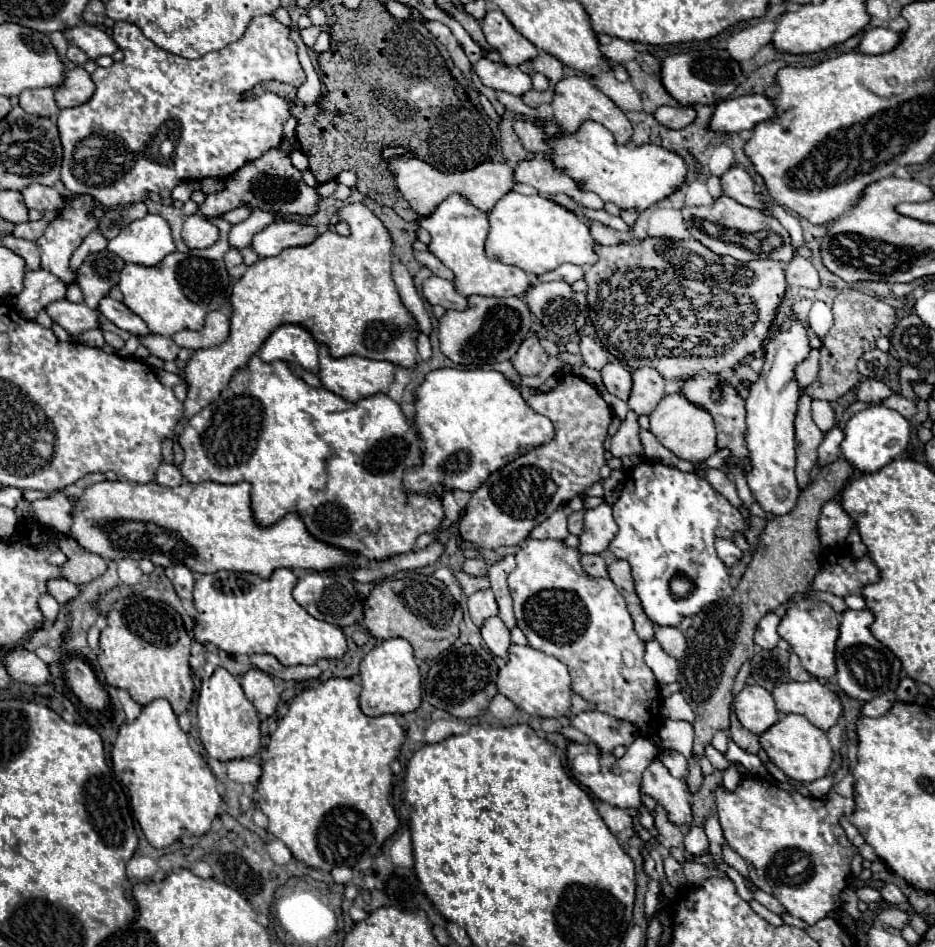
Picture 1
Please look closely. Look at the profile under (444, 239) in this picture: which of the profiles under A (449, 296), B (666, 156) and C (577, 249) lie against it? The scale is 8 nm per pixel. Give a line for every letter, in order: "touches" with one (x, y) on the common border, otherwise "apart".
A: touches (458, 291)
B: apart
C: touches (498, 259)

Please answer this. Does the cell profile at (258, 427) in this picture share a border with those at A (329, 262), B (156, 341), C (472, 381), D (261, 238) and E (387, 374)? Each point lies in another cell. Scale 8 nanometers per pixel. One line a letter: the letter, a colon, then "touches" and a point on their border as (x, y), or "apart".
A: touches (224, 387)
B: apart
C: touches (418, 467)
D: apart
E: touches (352, 401)

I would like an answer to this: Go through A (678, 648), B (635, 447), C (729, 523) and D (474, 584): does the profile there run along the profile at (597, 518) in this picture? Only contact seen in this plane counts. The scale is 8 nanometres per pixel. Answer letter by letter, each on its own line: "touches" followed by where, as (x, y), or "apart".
A: apart
B: apart
C: touches (616, 524)
D: apart

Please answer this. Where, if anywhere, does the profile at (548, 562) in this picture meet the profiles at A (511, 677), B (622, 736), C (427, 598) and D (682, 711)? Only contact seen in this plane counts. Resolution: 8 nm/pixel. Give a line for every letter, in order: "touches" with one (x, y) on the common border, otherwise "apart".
A: touches (559, 661)
B: touches (620, 719)
C: apart
D: touches (659, 710)

